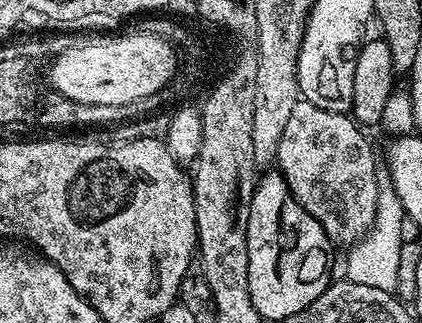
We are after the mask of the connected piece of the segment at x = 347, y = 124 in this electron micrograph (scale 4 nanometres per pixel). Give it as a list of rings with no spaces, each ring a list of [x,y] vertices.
[[[302,101],[295,105],[283,128],[283,137],[279,137],[275,163],[281,166],[278,167],[280,175],[287,181],[298,205],[321,222],[325,234],[334,244],[354,245],[365,238],[375,221],[377,202],[383,193],[382,188],[377,188],[377,159],[373,156],[373,147],[360,130],[364,131],[348,114],[331,113],[327,109],[319,109],[319,105]]]

